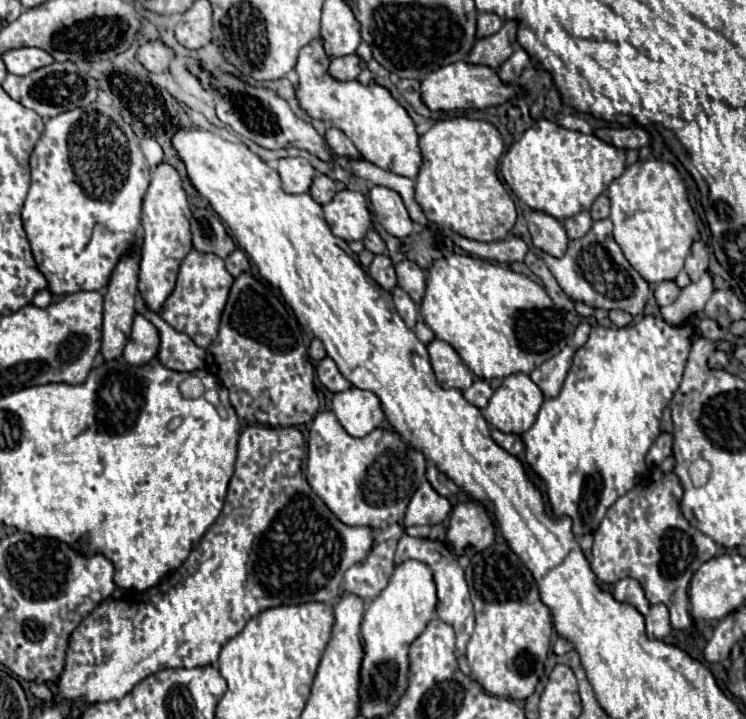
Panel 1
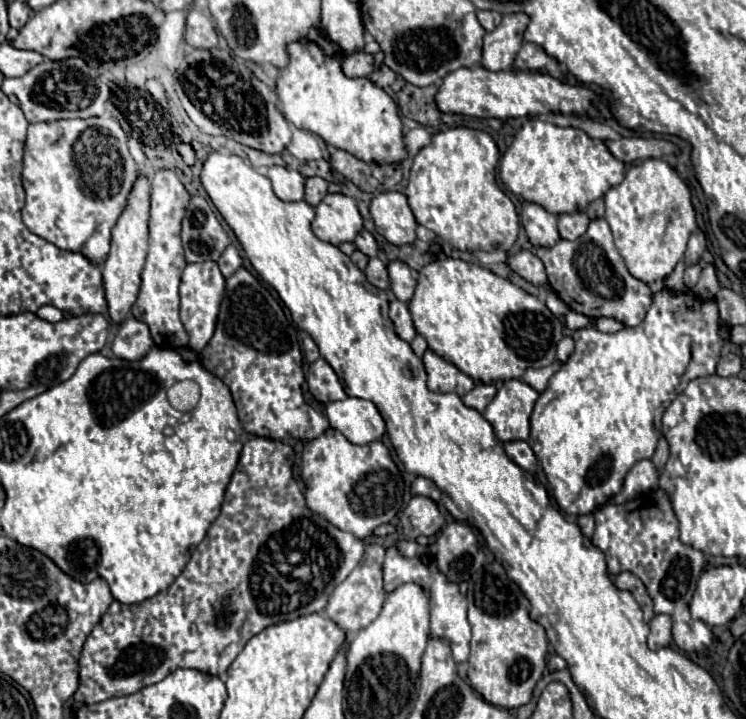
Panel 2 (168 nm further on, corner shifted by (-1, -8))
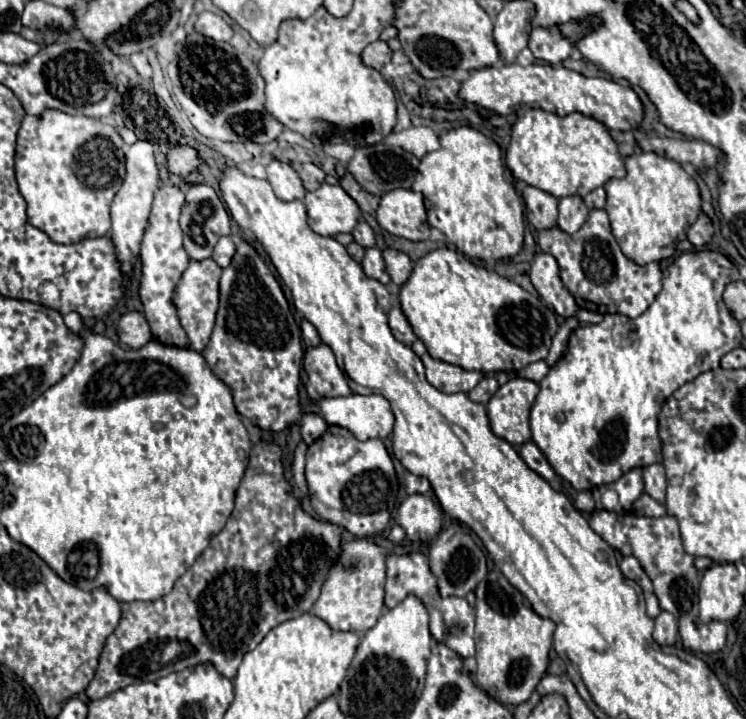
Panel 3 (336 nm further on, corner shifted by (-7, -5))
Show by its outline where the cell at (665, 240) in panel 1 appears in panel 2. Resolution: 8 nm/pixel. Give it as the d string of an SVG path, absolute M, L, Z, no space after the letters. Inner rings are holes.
M646 159L646 163L634 165L626 171L624 181L620 185L612 187L604 195L604 203L606 203L606 221L612 229L614 243L618 247L622 259L626 261L628 271L644 283L664 281L674 271L674 267L682 261L686 243L688 243L690 235L698 228L690 191L686 187L686 183L680 179L680 175L676 173L676 169L660 159Z

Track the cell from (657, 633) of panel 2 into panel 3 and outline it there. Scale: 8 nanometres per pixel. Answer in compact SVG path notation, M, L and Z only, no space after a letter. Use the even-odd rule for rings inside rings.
M662 612L656 620L654 620L654 640L660 646L672 646L676 644L676 636L678 636L678 620L674 614L670 612Z

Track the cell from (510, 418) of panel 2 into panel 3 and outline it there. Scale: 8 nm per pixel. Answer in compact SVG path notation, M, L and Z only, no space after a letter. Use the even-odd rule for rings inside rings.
M512 378L500 386L486 406L492 432L512 446L522 446L528 442L528 418L536 394L538 384L524 378Z

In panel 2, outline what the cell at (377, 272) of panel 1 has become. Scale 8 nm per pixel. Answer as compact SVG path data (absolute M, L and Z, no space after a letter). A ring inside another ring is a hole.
M378 257L370 259L368 267L366 267L366 279L378 287L378 289L388 289L390 287L390 279L388 279L388 269L386 269L386 263L380 261Z

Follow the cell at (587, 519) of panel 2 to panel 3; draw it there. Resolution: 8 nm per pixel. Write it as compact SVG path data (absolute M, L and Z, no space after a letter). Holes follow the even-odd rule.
M582 490L576 494L576 500L574 500L576 508L582 510L582 512L592 512L594 510L594 500L592 500L592 492L590 490Z

